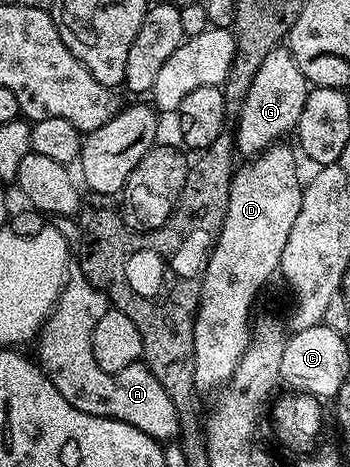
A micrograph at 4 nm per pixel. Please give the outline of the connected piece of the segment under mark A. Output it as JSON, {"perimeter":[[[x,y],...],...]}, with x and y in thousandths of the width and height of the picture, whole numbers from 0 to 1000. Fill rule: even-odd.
{"perimeter":[[[231,582],[194,585],[180,606],[180,623],[169,627],[154,660],[134,675],[134,687],[123,692],[106,717],[111,786],[129,797],[129,805],[140,805],[151,831],[163,831],[163,839],[174,839],[174,848],[186,848],[186,857],[197,857],[209,874],[266,891],[346,899],[391,916],[391,925],[414,925],[414,934],[443,940],[457,951],[486,949],[511,936],[511,878],[494,865],[494,857],[483,857],[471,831],[460,831],[449,805],[426,797],[420,782],[394,773],[369,788],[346,788],[346,797],[314,801],[277,788],[277,771],[266,771],[266,702],[277,702],[277,685],[300,677],[309,660],[303,630],[291,630],[246,591]]]}

